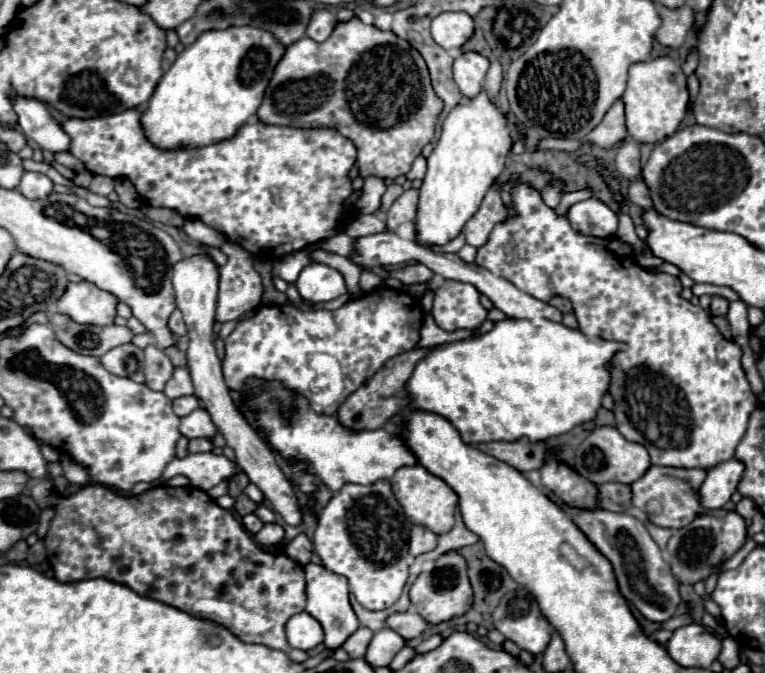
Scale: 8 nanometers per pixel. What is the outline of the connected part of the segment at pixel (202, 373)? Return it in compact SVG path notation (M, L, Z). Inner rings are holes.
M201 255L183 259L173 269L173 289L175 289L175 297L177 297L177 309L181 309L183 321L187 325L187 337L189 337L187 359L189 359L189 371L193 377L195 397L201 399L205 411L211 415L211 421L221 431L227 445L235 451L235 461L247 473L249 481L255 483L263 491L263 495L273 503L273 509L277 513L281 513L285 523L301 525L303 513L297 507L291 483L285 479L283 471L279 469L279 463L277 463L277 457L273 455L273 451L257 435L257 431L251 429L251 425L247 425L245 417L235 407L233 399L229 395L229 387L223 379L221 361L215 351L215 329L213 329L215 309L217 309L217 281L219 281L217 265Z

